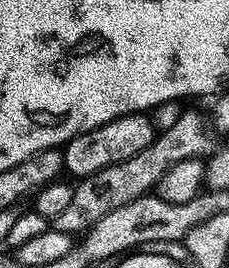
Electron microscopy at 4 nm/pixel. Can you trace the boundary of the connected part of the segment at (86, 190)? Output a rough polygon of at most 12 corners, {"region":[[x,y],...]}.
{"region":[[182,110],[135,157],[84,176],[52,226],[80,236],[210,150],[206,120]]}

